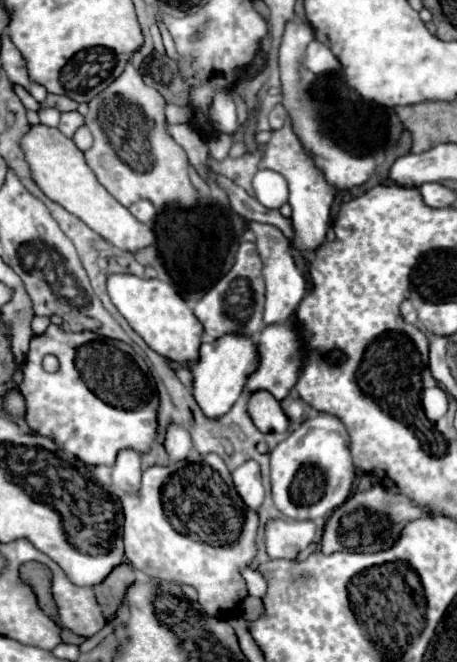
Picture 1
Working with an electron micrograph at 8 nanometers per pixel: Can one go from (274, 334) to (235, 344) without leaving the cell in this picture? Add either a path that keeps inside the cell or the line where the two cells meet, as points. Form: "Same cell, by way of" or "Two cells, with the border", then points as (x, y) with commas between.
Two cells, with the border (244, 395), (244, 388), (245, 383), (247, 382), (247, 377), (257, 368), (259, 360), (255, 339)

